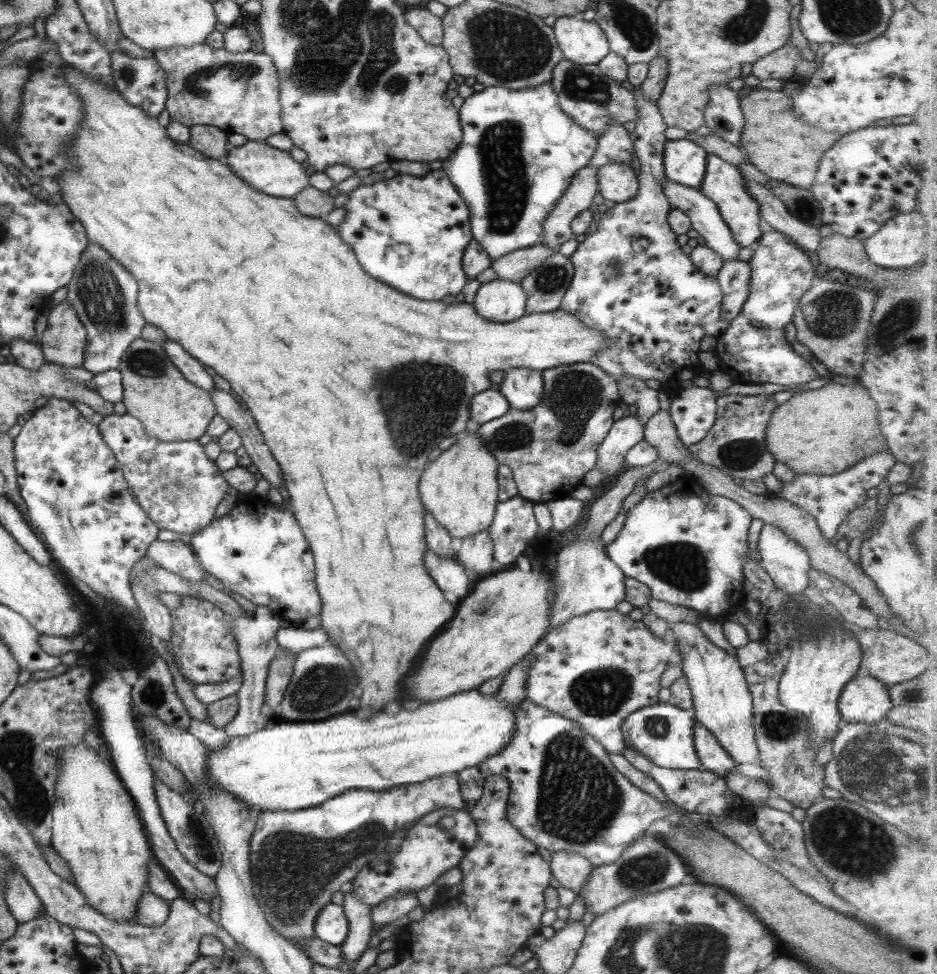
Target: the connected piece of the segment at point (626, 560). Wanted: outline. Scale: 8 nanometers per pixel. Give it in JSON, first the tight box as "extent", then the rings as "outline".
{"extent":[604,474,752,620],"outline":[[[681,474],[678,479],[669,483],[660,489],[649,491],[645,494],[644,498],[641,499],[636,505],[631,507],[626,512],[626,517],[620,531],[613,537],[611,542],[604,545],[604,556],[608,558],[625,577],[637,579],[637,582],[645,585],[649,589],[649,594],[655,600],[666,602],[670,605],[677,605],[691,609],[700,614],[701,619],[722,620],[725,614],[730,613],[732,607],[739,606],[743,607],[743,565],[748,561],[747,558],[751,557],[748,551],[749,546],[747,545],[747,528],[749,528],[749,522],[751,522],[752,516],[744,509],[739,506],[736,502],[717,496],[715,494],[709,494],[705,492],[703,488],[694,481],[694,478],[689,474]]]}

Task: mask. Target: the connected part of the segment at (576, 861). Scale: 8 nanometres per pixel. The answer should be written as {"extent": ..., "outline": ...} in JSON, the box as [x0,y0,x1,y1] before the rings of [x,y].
{"extent":[548,850,592,894],"outline":[[[571,850],[551,852],[548,865],[551,876],[559,886],[569,889],[574,894],[579,892],[581,886],[587,884],[587,878],[592,874],[591,863]]]}

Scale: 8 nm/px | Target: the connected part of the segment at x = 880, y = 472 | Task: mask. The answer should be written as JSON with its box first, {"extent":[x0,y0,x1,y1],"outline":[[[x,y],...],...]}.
{"extent":[775,451,895,539],"outline":[[[880,451],[865,456],[865,459],[853,467],[835,474],[795,473],[792,481],[780,482],[780,489],[777,490],[775,497],[801,507],[801,510],[816,522],[817,530],[821,531],[821,538],[830,539],[845,516],[865,502],[867,499],[865,491],[877,486],[895,463],[895,459],[888,451]]]}

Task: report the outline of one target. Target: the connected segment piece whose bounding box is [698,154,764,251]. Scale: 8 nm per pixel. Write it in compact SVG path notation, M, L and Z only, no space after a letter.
M708 154L698 191L714 202L723 222L729 227L735 244L742 250L748 251L757 242L764 227L758 215L758 206L745 192L743 181L743 176L737 167L714 154Z

